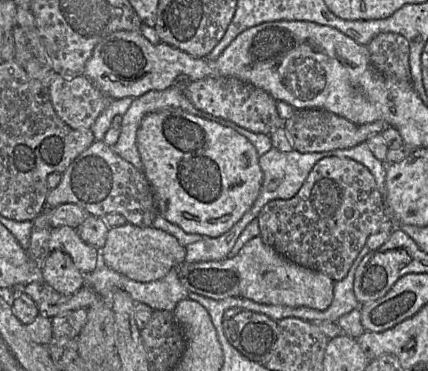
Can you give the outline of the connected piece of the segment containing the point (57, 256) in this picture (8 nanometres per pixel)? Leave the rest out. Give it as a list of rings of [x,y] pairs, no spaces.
[[[53,251],[47,256],[39,278],[63,295],[72,295],[85,285],[85,275],[75,266],[71,257],[61,251]]]

